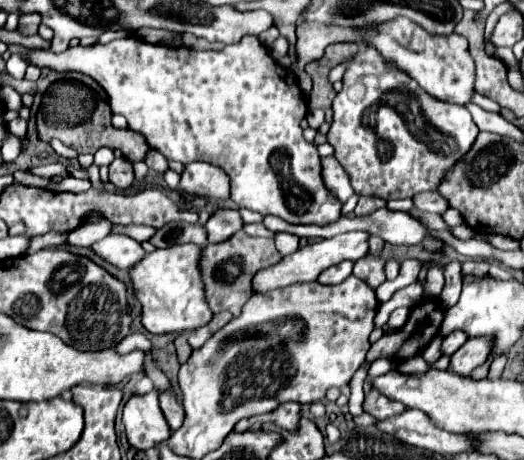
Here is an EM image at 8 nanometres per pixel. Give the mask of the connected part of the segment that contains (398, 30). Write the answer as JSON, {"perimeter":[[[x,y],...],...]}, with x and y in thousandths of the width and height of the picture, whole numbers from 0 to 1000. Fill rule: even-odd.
{"perimeter":[[[760,41],[744,54],[725,54],[721,67],[698,72],[698,93],[714,98],[733,124],[748,128],[760,150],[775,154],[817,207],[870,228],[893,228],[905,202],[905,133],[893,111],[889,80],[874,72],[821,76],[798,63],[786,46]]]}

